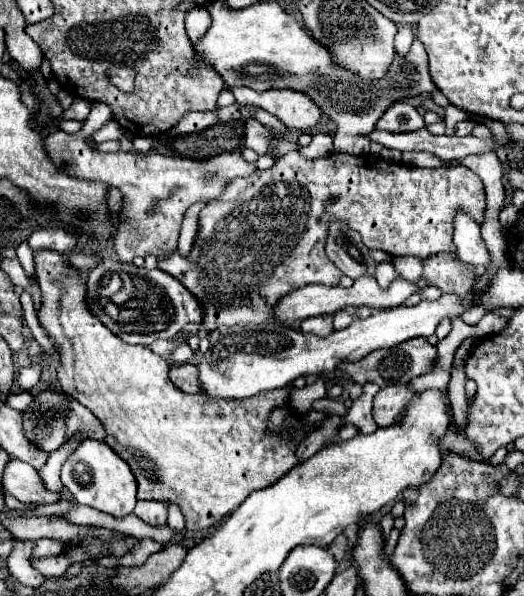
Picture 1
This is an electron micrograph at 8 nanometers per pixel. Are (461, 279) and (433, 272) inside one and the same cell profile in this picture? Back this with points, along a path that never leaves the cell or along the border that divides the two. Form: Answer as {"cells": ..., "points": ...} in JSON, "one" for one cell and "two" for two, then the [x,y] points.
{"cells":"one","points":[[448,269]]}

